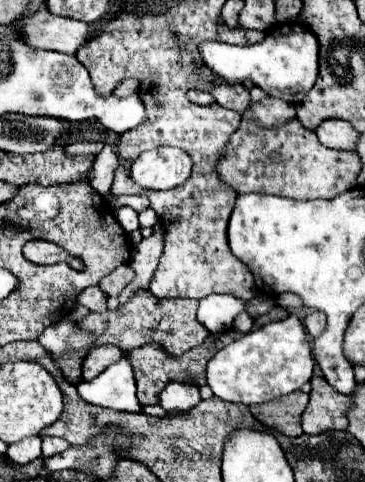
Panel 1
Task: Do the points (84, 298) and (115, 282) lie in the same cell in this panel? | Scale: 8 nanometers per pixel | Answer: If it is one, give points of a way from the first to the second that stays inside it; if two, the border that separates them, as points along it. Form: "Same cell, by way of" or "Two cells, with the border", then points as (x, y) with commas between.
Two cells, with the border (98, 286), (108, 296), (108, 300), (106, 303), (106, 305), (108, 306), (108, 311)

